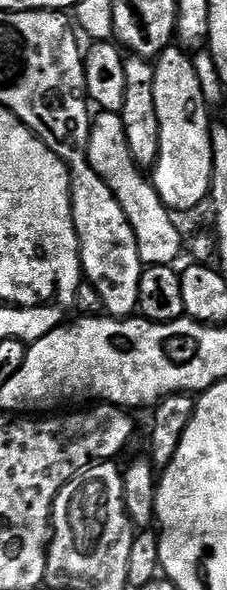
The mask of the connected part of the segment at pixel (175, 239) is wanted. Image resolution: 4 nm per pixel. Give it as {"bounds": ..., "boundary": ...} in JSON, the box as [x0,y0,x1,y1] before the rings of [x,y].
{"bounds":[88,110,183,266],"boundary":[[[102,110],[98,112],[90,122],[88,139],[88,162],[92,169],[109,187],[112,194],[119,200],[123,211],[126,211],[128,221],[136,233],[136,241],[139,243],[140,259],[144,266],[150,265],[173,265],[176,262],[181,249],[183,251],[183,241],[181,245],[181,233],[172,218],[172,212],[160,201],[152,182],[142,173],[142,170],[134,163],[133,156],[130,155],[130,147],[127,145],[126,129],[122,117],[118,113]]]}

